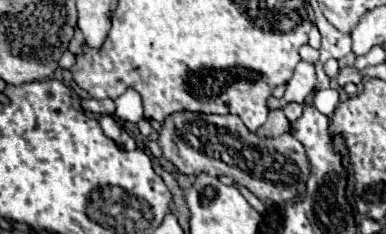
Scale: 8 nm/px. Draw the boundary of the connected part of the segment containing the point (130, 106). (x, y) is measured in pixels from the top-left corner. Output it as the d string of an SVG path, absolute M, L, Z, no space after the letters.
M129 88L115 100L115 104L117 104L115 116L121 122L139 122L143 118L143 104L141 104L141 96L137 90Z

